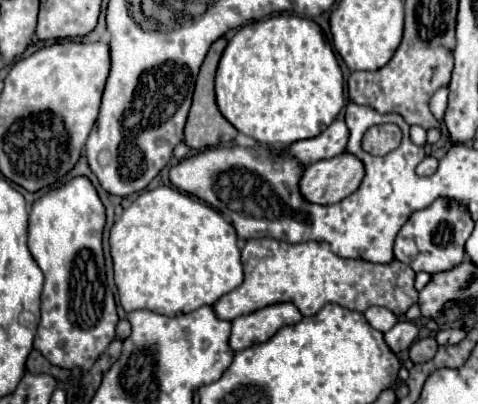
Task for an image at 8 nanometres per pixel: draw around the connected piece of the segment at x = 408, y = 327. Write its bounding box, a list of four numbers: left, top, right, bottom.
[384,321,418,353]

